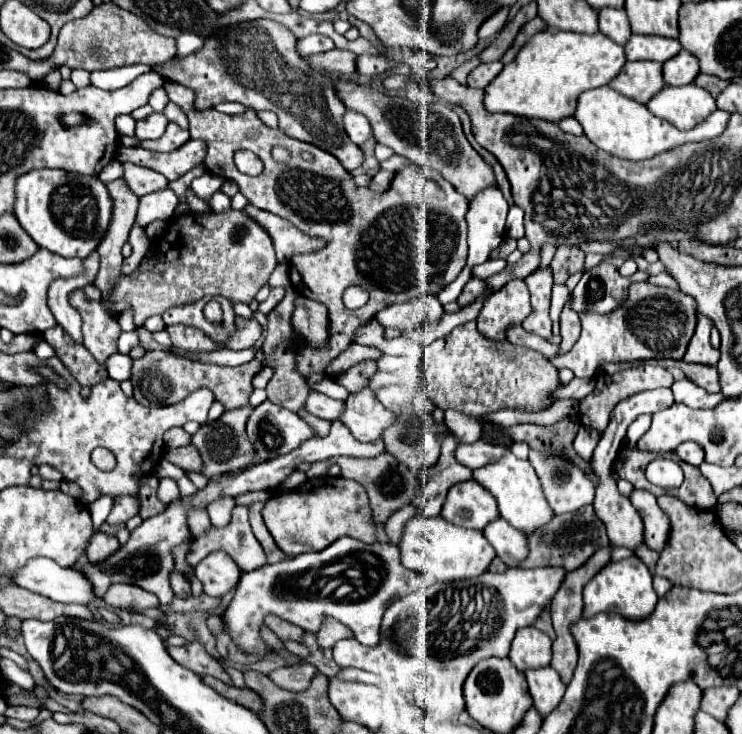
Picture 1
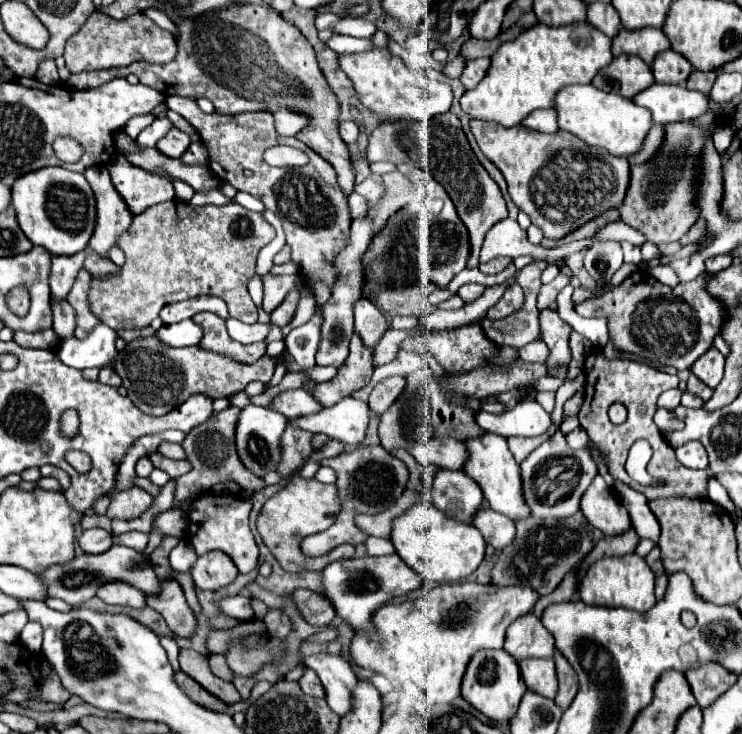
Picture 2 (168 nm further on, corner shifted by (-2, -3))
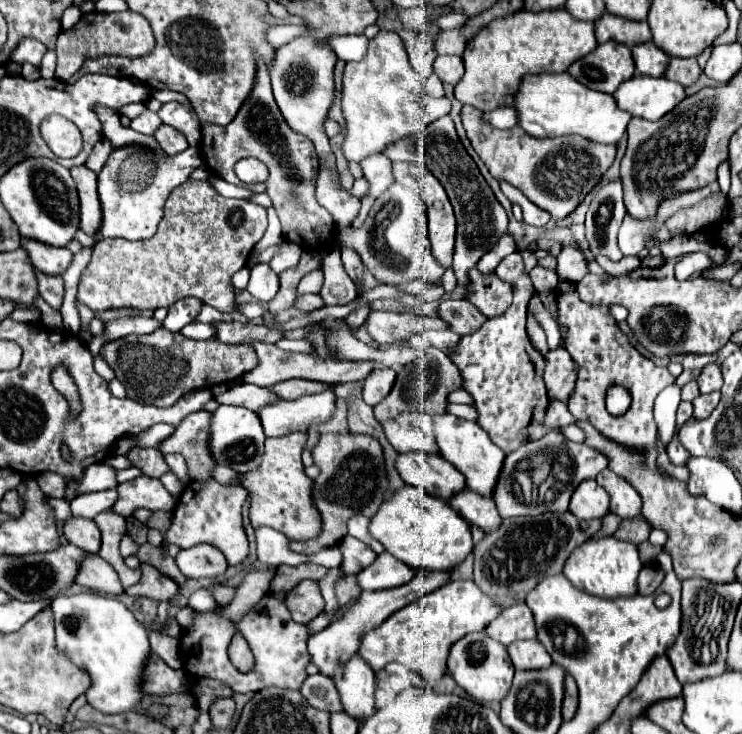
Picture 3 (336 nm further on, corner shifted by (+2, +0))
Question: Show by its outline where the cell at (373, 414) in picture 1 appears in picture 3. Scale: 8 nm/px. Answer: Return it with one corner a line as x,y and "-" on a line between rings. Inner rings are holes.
325,390
321,394
311,394
311,396
299,398
299,400
279,400
275,404
259,410
259,418
263,422
265,436
287,436
291,432
305,432
307,428
311,428
315,424
327,422
333,416
333,412
335,412
335,392

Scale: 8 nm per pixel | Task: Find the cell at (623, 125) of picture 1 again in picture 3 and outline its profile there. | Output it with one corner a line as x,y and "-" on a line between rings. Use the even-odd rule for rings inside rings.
567,72
563,74
535,74
521,82
521,90
515,100
521,128
537,138
555,138
565,134
577,134
599,144
617,144
627,130
631,114
621,110
611,94
603,94
579,84

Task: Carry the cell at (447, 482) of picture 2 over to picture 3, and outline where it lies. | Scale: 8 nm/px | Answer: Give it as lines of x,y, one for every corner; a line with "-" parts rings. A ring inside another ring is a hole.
423,452
399,454
395,466
407,484
419,486
443,502
449,502
467,488
463,474
459,474
459,470
455,470
455,466
451,466
443,456

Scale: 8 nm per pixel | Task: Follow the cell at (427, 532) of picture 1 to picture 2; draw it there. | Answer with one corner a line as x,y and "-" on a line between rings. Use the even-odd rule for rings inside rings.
419,499
391,525
391,541
397,555
417,571
425,581
461,581
467,579
485,557
485,541
469,523
455,521
435,509
429,499

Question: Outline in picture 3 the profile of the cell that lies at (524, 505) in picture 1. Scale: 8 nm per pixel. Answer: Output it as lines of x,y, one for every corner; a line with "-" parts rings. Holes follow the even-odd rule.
453,414
433,416
433,422
435,422
435,440
437,440
441,456
449,460
467,478
467,486
473,492
483,494
485,498
493,498
495,484
499,480
501,468
505,462
505,452
491,442
489,434
477,422
461,420

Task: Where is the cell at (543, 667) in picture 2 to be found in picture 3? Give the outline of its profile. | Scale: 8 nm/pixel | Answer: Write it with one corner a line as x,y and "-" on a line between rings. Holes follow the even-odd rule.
539,640
513,642
507,650
515,670
547,670
553,664
553,658

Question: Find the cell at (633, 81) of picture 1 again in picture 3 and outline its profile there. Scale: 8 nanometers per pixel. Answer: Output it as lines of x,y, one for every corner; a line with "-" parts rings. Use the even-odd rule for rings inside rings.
607,42
573,62
569,74
591,90
613,94
625,80
635,76
635,62
627,46

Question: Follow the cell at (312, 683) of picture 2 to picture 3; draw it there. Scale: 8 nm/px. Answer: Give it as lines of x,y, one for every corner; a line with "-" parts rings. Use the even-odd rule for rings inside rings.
323,674
307,676
305,682
301,684
301,694
311,706
315,706
319,710
327,710
327,712
343,710
333,678
327,678

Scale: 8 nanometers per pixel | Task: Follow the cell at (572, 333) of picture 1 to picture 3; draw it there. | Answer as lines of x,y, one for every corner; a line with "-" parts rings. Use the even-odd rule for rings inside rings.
429,348
421,358
415,362
403,366
397,374
395,386
389,392
389,396
375,406
375,418
377,422
393,420
395,416
407,412
407,410
425,410
427,414
445,414
447,412
447,396
463,386
463,376
459,374
459,368
451,362
449,356
445,356
437,348

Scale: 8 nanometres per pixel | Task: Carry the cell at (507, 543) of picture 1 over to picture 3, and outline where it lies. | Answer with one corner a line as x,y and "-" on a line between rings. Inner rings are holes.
465,490
463,494
457,494
451,500
451,506
469,522
479,526
485,534
491,530
497,530
501,526
501,516
497,512
497,506
491,498
483,498
475,494
473,490

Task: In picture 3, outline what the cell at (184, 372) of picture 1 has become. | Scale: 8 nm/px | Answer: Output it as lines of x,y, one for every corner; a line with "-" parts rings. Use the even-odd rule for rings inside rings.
165,326
157,328
151,334
129,334
125,338
107,342
101,348
101,358
115,370
117,380
127,390
127,398
159,408
173,406
187,392
233,382
235,378
253,370
259,362
255,350
247,344
231,346
215,338
199,342
185,338
179,332
169,332

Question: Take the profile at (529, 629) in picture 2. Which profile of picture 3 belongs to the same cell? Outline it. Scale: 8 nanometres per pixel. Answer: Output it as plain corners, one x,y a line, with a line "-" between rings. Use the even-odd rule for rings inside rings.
525,602
505,608
503,614
499,614
499,618
495,618
495,622
491,622
485,632
505,646
509,646
517,640
535,640
537,638
533,612
529,610
529,606

